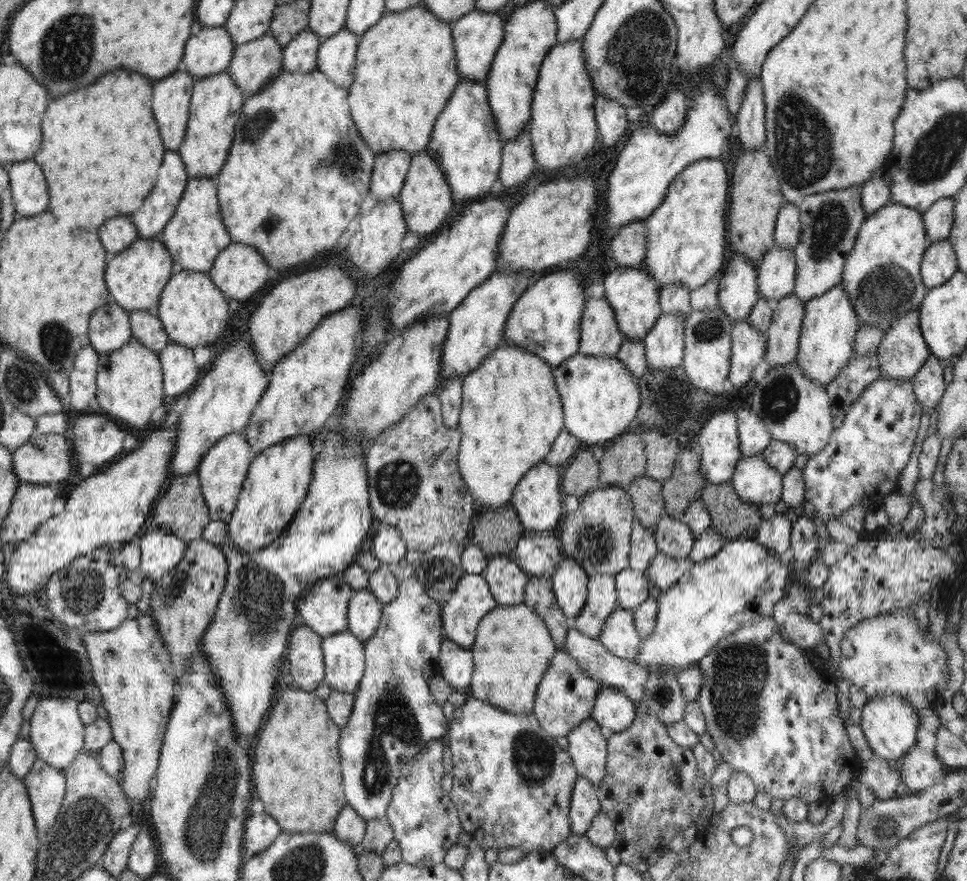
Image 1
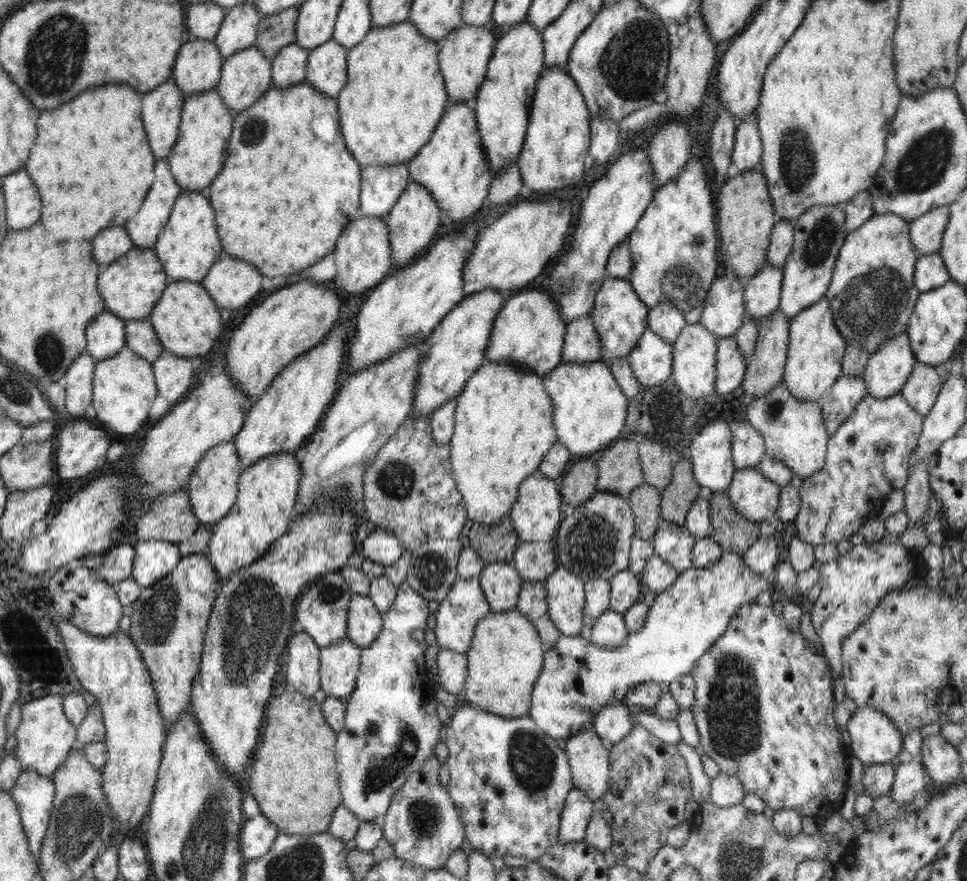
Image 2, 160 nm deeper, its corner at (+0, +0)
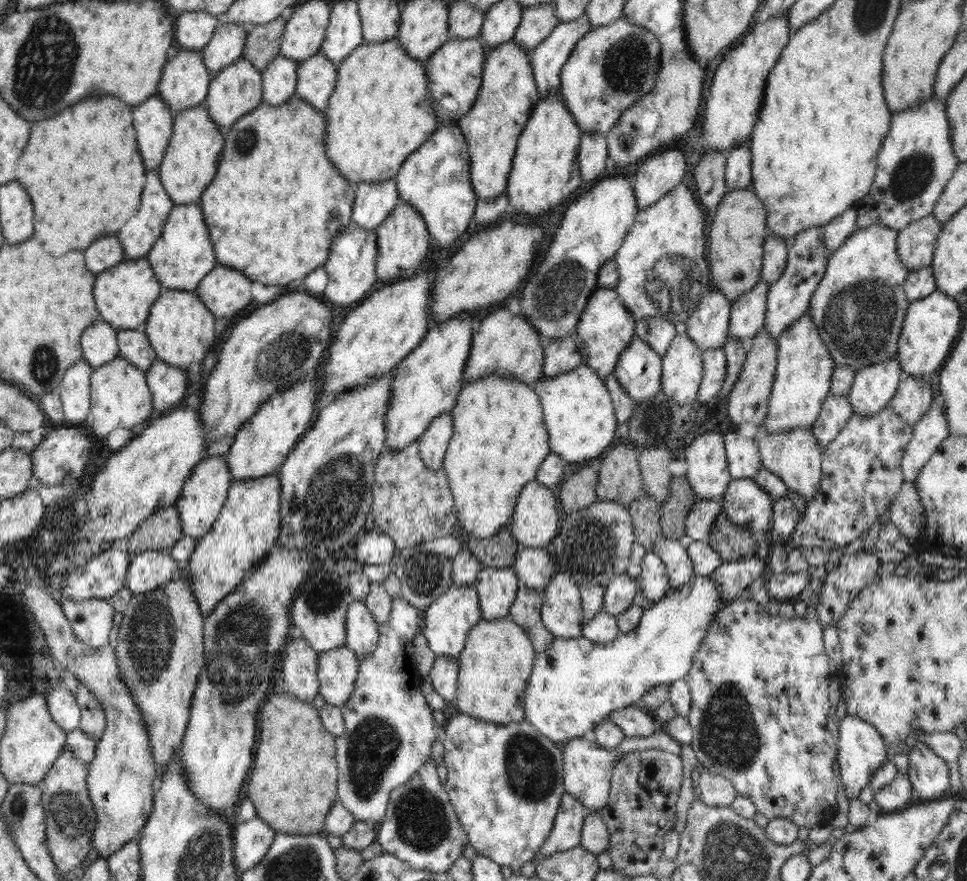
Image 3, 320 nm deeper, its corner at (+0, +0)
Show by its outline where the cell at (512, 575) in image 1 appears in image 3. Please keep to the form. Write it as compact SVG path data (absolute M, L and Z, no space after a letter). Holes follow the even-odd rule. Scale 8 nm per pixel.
M482 568L472 584L478 594L482 618L496 620L508 616L519 585L511 568Z

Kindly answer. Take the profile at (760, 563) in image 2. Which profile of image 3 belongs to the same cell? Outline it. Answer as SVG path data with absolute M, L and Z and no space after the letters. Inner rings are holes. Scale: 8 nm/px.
M755 553L742 560L723 562L709 576L713 576L719 584L722 604L728 604L735 601L756 578L767 572L767 560L760 561Z

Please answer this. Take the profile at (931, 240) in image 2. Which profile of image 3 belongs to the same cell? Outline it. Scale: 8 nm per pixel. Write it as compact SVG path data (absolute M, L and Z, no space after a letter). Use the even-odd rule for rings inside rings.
M932 214L911 222L899 231L897 236L897 253L902 264L914 271L931 266L936 240L942 224Z

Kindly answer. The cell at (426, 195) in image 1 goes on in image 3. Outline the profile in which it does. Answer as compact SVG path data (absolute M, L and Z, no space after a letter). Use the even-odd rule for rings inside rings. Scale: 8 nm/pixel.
M402 200L374 231L378 245L375 270L377 281L394 284L414 275L420 262L428 254L431 244L431 236L422 215L413 206Z

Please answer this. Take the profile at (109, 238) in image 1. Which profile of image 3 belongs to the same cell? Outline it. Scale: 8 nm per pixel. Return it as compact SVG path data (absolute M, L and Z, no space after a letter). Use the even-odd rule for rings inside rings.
M114 236L92 242L84 254L86 254L86 268L96 275L126 259L120 241Z

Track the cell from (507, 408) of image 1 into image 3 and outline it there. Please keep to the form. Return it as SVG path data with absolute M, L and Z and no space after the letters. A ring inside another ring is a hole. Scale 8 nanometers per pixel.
M491 375L484 377L484 379L468 381L468 383L464 384L462 390L460 390L457 394L457 401L452 407L450 413L453 418L454 432L452 433L452 438L450 438L448 450L446 450L446 456L444 456L442 467L446 471L450 492L452 493L454 499L457 517L459 518L458 526L460 526L460 532L462 532L465 537L474 536L481 537L482 539L490 538L494 536L502 527L508 526L520 491L524 488L524 486L536 478L538 467L551 452L548 431L546 430L546 425L544 424L543 410L540 406L540 399L538 395L536 395L536 392L534 392L534 388L530 385L526 385L520 381L498 377L497 375Z

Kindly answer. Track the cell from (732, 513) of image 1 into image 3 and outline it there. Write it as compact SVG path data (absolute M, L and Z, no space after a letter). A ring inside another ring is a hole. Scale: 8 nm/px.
M721 509L713 522L707 543L722 557L723 562L742 560L757 552L758 541L747 528L732 524Z

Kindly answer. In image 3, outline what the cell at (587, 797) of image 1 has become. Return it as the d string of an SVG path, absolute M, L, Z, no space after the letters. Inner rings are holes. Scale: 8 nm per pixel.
M564 793L560 809L554 820L552 832L548 840L540 847L535 862L550 857L553 853L568 851L581 844L581 834L586 816L591 812L571 794Z

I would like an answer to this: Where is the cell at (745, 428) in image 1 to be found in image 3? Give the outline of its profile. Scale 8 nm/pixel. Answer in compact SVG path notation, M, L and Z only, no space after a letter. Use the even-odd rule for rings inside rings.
M737 431L728 432L723 437L730 476L736 480L753 479L763 466L754 438L742 436Z

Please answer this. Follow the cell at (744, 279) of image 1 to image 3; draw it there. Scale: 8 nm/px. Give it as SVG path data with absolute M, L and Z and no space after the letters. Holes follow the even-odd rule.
M712 288L685 322L688 337L702 352L721 348L728 340L731 304L721 292Z

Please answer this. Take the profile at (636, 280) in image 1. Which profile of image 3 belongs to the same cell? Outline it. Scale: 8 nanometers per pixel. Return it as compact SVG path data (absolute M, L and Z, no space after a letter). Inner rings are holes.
M600 288L589 296L586 308L582 312L576 334L580 341L582 362L588 364L598 373L598 377L606 380L614 373L620 354L628 348L636 334L636 321L632 313L624 307L614 288Z

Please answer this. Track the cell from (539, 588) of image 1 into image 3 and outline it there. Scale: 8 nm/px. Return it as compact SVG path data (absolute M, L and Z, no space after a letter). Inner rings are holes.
M520 584L516 600L508 614L509 618L527 632L536 653L548 650L549 644L554 640L553 634L544 626L541 619L543 601L542 594Z

